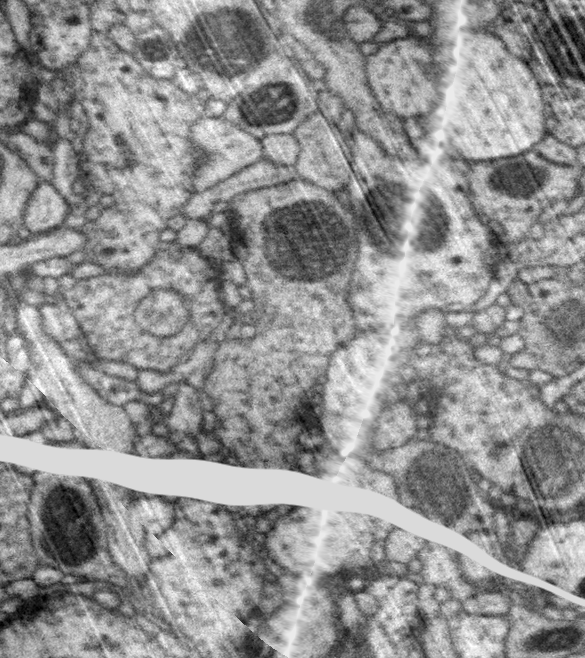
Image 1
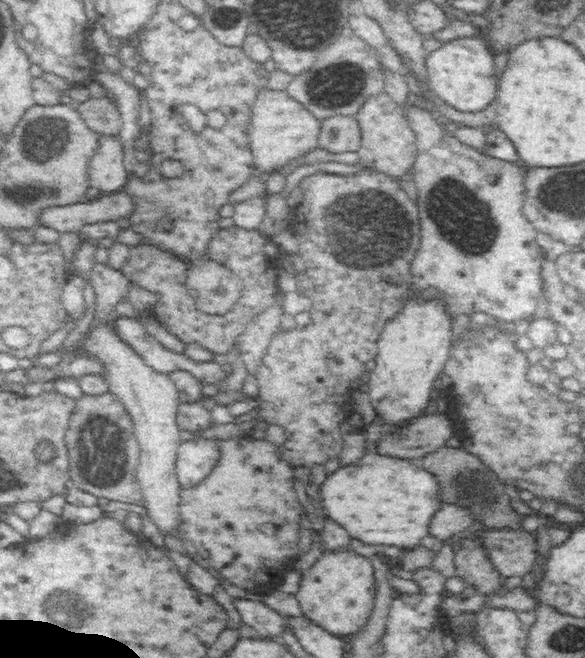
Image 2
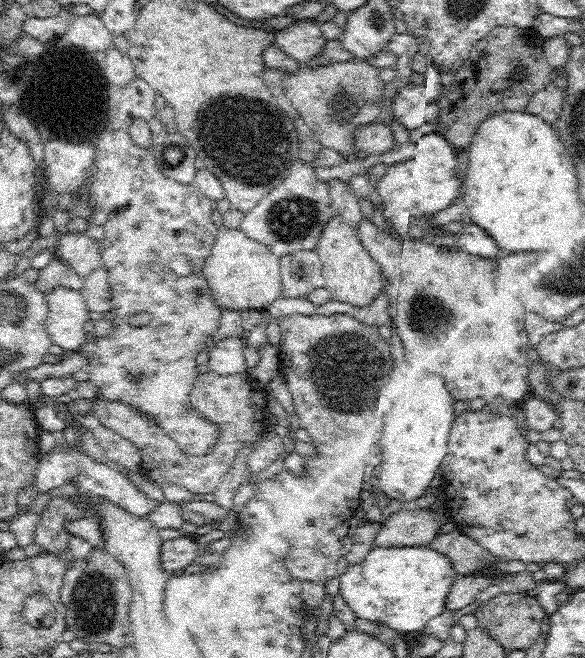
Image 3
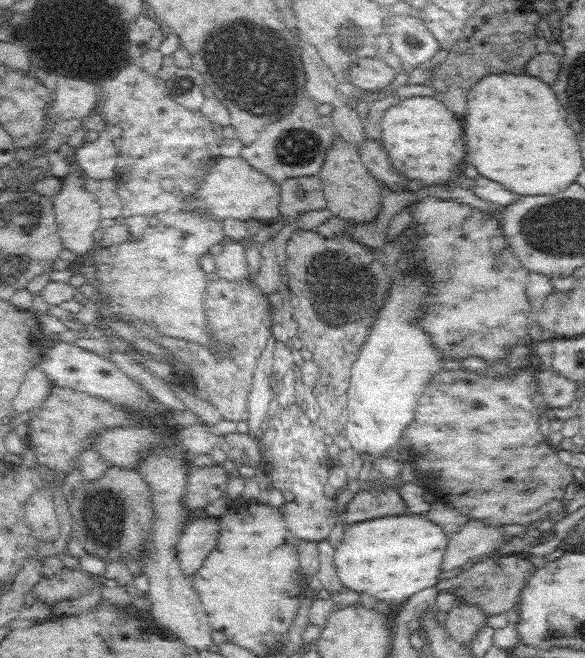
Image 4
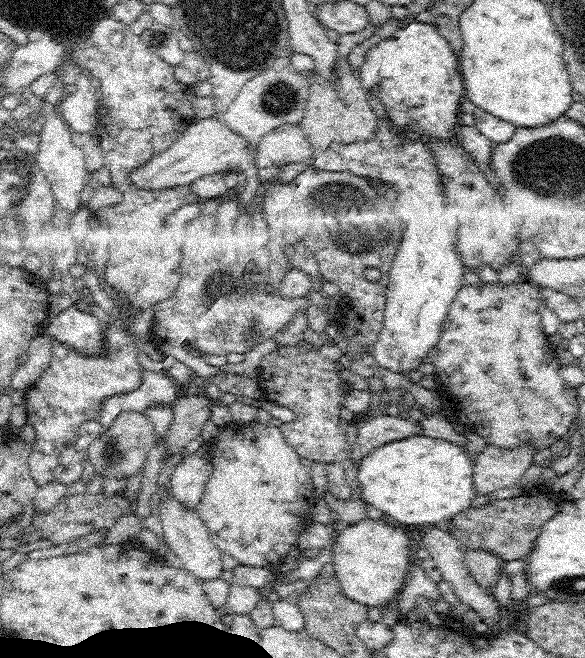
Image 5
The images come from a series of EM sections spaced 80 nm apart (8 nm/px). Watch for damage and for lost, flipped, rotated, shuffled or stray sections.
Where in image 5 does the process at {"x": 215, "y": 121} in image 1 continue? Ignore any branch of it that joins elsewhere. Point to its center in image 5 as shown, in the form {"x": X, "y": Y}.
{"x": 208, "y": 146}

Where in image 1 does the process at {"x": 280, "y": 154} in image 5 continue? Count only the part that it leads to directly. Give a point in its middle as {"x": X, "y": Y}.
{"x": 281, "y": 149}

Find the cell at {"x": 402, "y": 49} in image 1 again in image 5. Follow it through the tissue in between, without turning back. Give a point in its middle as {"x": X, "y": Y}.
{"x": 420, "y": 84}

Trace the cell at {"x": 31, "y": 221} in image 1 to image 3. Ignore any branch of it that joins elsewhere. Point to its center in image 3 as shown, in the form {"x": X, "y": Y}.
{"x": 67, "y": 312}

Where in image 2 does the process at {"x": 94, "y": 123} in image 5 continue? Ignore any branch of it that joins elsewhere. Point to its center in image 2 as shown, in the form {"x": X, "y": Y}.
{"x": 129, "y": 99}

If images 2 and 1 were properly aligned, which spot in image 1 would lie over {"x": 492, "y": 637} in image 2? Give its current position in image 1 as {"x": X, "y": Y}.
{"x": 462, "y": 646}

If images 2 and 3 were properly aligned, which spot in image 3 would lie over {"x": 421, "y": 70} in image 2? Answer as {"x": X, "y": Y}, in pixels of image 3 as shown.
{"x": 377, "y": 194}

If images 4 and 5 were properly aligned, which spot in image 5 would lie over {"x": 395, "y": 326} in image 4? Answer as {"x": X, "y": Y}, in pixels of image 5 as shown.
{"x": 423, "y": 250}

